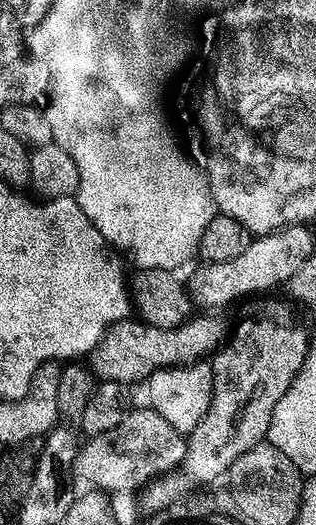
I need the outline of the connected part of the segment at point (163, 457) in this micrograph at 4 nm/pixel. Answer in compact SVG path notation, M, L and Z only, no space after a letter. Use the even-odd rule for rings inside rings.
M128 409L123 422L109 432L92 434L80 445L70 473L88 487L104 492L111 490L138 491L148 482L176 469L187 451L187 439L177 433L156 410Z

